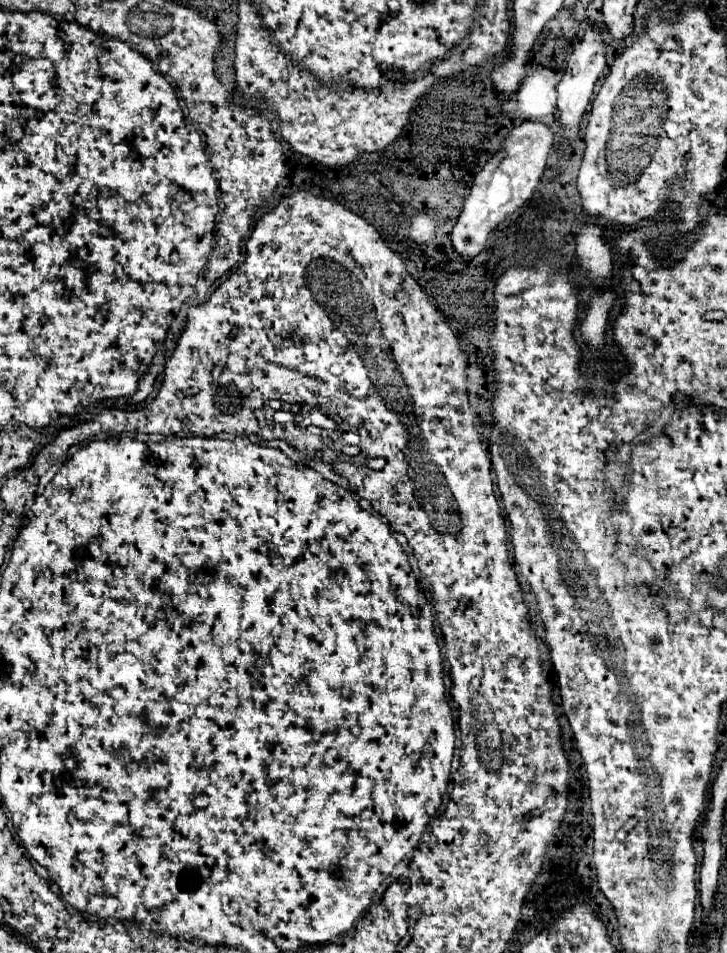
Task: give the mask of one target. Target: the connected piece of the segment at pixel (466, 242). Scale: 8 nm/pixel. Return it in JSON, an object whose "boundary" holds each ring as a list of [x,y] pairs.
{"boundary":[[[523,122],[513,128],[503,142],[503,150],[493,156],[485,168],[475,176],[471,194],[463,204],[463,210],[457,218],[457,224],[451,232],[451,244],[455,250],[455,258],[463,264],[469,264],[475,256],[479,256],[485,246],[489,234],[517,208],[521,208],[533,194],[539,178],[543,176],[549,154],[553,152],[555,132],[553,128],[539,122]]]}

